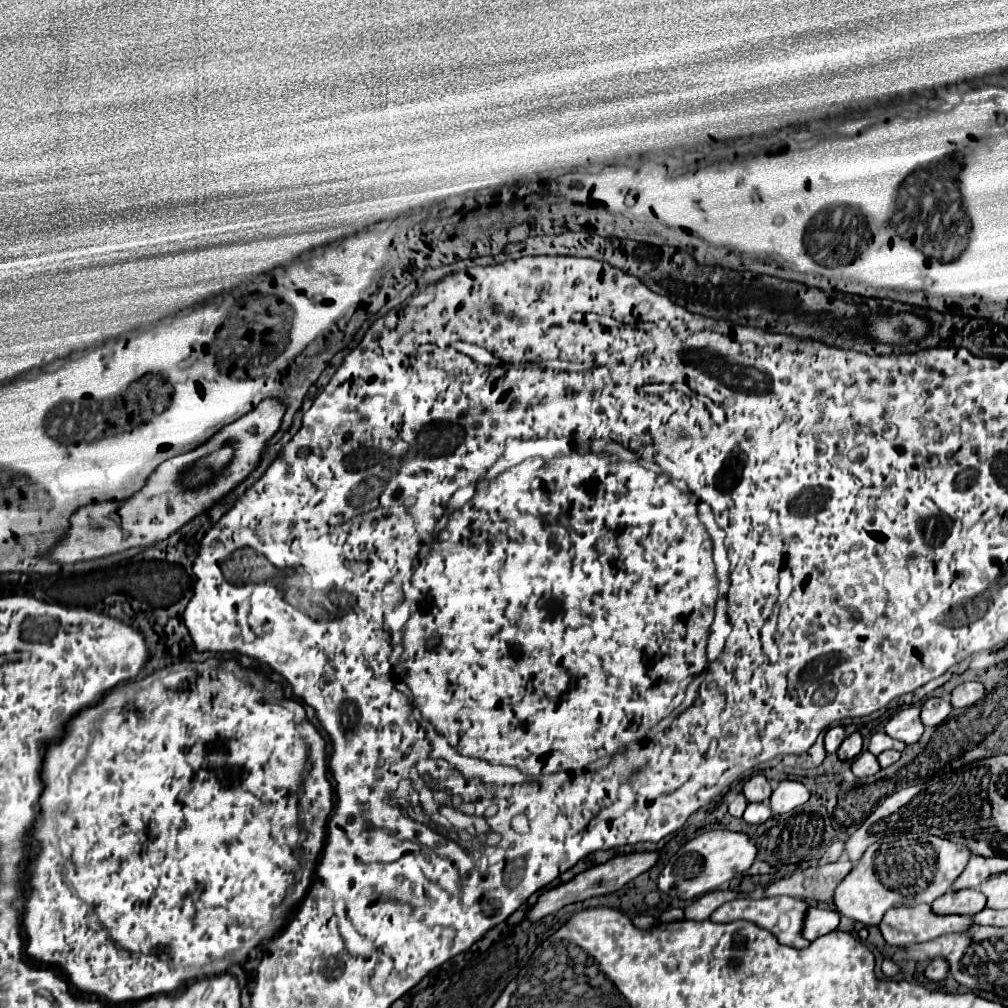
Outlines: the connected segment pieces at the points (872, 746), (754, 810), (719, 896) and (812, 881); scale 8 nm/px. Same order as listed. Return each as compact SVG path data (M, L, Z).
M876 732L872 738L870 738L870 744L868 744L868 750L874 754L874 756L878 756L880 752L884 752L884 750L898 750L898 752L902 752L904 748L906 748L906 744L904 742L900 742L900 740L894 740L894 738L890 738L890 736L886 736L886 732Z
M756 802L756 804L748 804L744 816L742 816L748 824L762 824L770 818L770 806L764 802Z
M720 890L710 892L710 894L694 900L690 906L686 906L684 908L684 918L688 918L688 920L706 920L706 918L710 918L710 914L718 906L722 906L724 902L728 902L732 898L738 898L738 896L742 896L742 894L736 894L736 892L720 892Z
M838 860L824 866L810 866L792 874L790 878L776 880L766 888L766 896L792 896L800 900L816 900L818 904L830 904L834 888L852 870L852 860Z

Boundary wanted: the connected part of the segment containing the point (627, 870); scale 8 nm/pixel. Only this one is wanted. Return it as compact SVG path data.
M632 852L632 854L624 854L624 856L614 856L612 860L608 860L606 864L600 864L600 866L594 866L582 874L578 874L576 878L572 878L570 882L566 884L560 884L558 888L552 888L548 892L544 892L536 906L530 908L530 912L526 914L526 922L536 922L548 914L554 914L558 912L560 908L564 908L566 904L574 904L574 902L582 902L586 898L592 898L592 896L602 896L602 894L610 894L610 892L616 892L620 890L624 884L628 884L630 880L634 880L636 876L648 872L652 866L656 866L660 858L660 852Z

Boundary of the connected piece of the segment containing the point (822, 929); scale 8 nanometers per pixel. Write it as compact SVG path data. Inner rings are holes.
M812 906L806 914L806 920L804 920L804 938L806 940L816 940L828 932L834 932L840 924L840 914L832 908L818 908L818 906Z

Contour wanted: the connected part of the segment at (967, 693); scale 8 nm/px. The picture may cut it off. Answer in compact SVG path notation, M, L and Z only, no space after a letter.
M964 682L954 688L950 702L954 708L968 708L976 704L982 696L984 696L984 686L980 682Z

